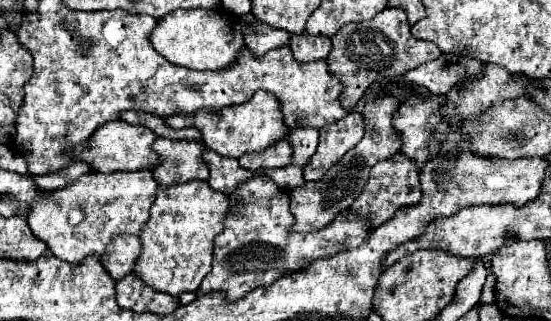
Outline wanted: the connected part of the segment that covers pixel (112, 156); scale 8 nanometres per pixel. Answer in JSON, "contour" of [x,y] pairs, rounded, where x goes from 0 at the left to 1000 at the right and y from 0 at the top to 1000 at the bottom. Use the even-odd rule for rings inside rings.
{"contour":[[[225,374],[207,386],[189,386],[171,411],[171,436],[163,436],[160,461],[142,461],[142,498],[167,511],[174,536],[214,536],[214,530],[276,530],[290,511],[287,480],[279,474],[276,449],[287,436],[287,417],[261,399],[261,393],[240,393]]]}

